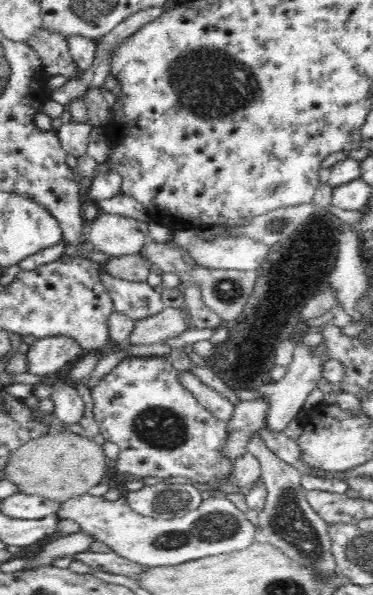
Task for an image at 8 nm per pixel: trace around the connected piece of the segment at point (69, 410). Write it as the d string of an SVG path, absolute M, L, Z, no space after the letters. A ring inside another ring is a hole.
M52 380L54 385L54 393L52 396L55 409L54 415L59 418L64 425L80 424L85 412L85 403L77 393L74 384L69 381L61 382Z

